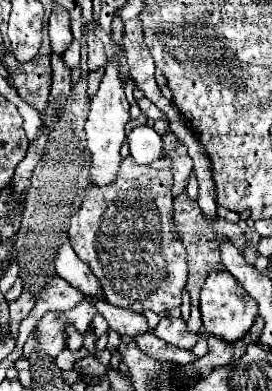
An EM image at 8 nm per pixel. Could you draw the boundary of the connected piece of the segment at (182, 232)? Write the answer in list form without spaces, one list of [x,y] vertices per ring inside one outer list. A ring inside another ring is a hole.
[[[187,192],[179,194],[175,200],[173,200],[173,206],[175,206],[175,214],[173,214],[173,222],[175,222],[175,228],[177,228],[177,238],[183,242],[185,250],[187,250],[187,266],[189,266],[189,272],[187,272],[187,292],[189,292],[189,298],[191,298],[191,318],[187,320],[187,328],[189,330],[195,330],[199,332],[201,330],[201,312],[199,312],[199,292],[201,292],[201,286],[207,278],[207,274],[211,271],[224,269],[221,264],[221,258],[219,258],[219,236],[221,238],[229,238],[231,242],[235,242],[235,246],[243,252],[247,242],[245,242],[245,236],[243,236],[243,230],[237,226],[237,224],[231,224],[231,222],[225,222],[221,218],[215,218],[211,222],[207,222],[197,206],[197,200],[189,200]]]

